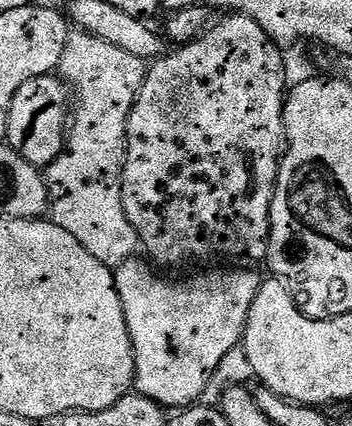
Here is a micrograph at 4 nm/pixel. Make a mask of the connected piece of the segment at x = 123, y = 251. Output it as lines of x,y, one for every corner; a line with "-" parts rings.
75,31
67,38
57,70
58,76
73,90
77,105
73,107
65,150
45,171
49,213
55,225
68,231
98,262
112,269
132,260
140,246
139,237
124,211
123,171
127,158
127,120
145,83
148,68
148,62
137,59
137,55
129,55
88,33

